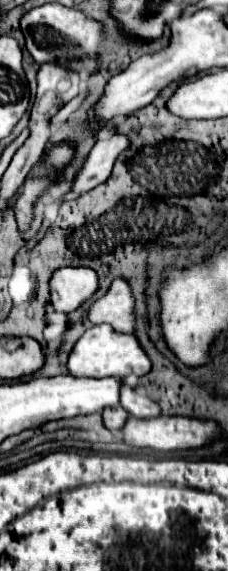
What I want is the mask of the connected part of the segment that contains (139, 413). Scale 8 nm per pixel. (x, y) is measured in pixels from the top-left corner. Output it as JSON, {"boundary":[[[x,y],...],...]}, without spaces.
{"boundary":[[[123,385],[121,389],[121,407],[137,419],[151,419],[161,415],[161,407],[153,399],[149,399],[141,391],[131,389],[129,385]]]}

